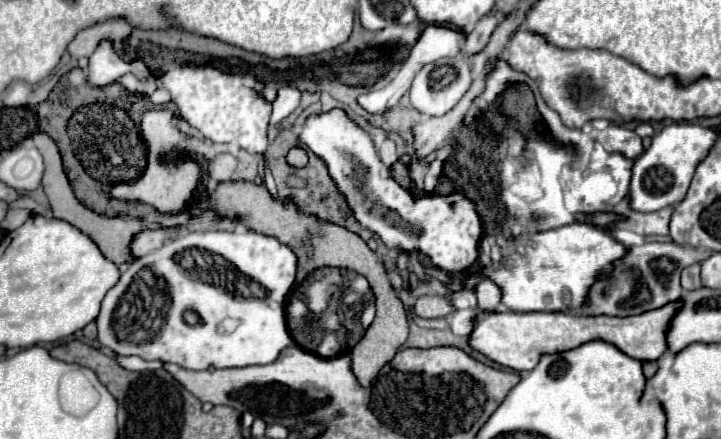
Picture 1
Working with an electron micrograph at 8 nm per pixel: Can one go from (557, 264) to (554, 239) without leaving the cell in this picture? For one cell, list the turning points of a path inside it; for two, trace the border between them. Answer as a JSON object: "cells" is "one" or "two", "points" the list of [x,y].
{"cells":"one","points":[[555,252]]}

